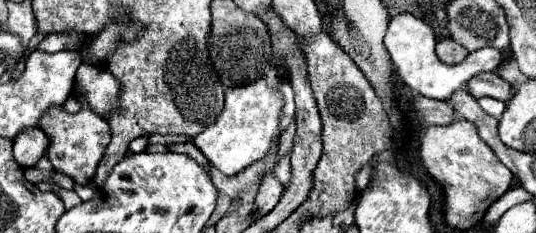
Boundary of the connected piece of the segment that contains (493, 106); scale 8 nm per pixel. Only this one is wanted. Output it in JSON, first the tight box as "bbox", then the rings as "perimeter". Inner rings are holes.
{"bbox":[477,96,505,118],"perimeter":[[[483,96],[483,98],[479,98],[477,102],[479,102],[479,106],[481,106],[489,116],[495,116],[495,118],[499,118],[499,116],[503,114],[503,110],[505,110],[505,104],[503,104],[503,102],[499,102],[499,100],[495,100],[495,98],[489,98],[489,96]]]}

